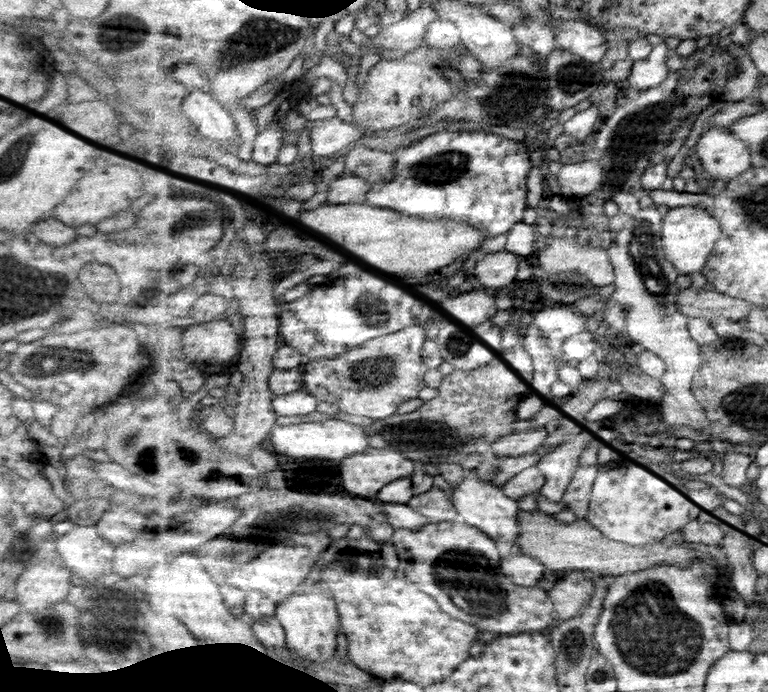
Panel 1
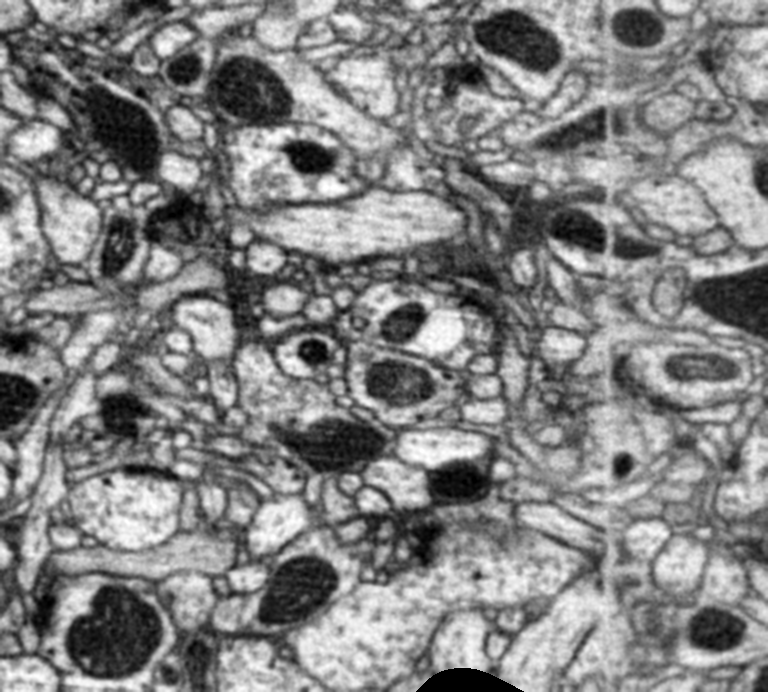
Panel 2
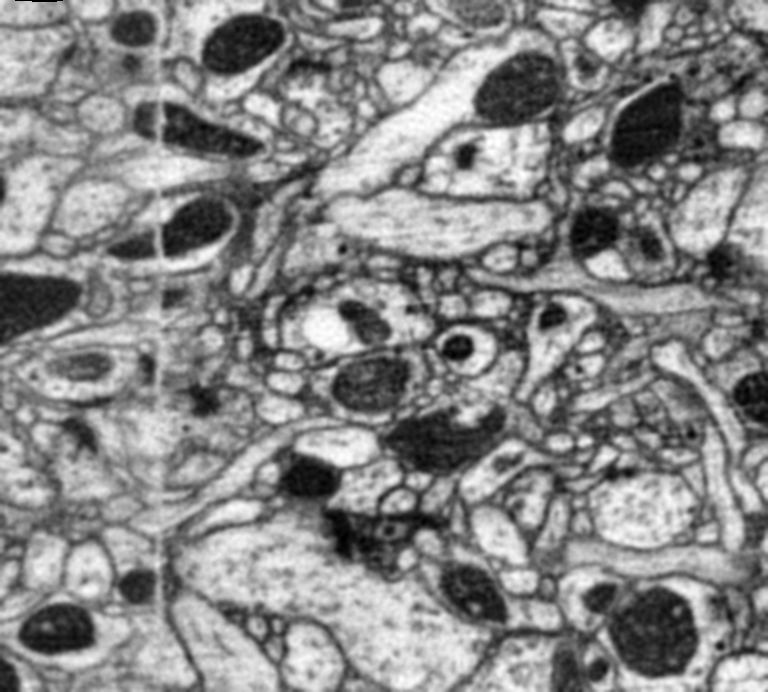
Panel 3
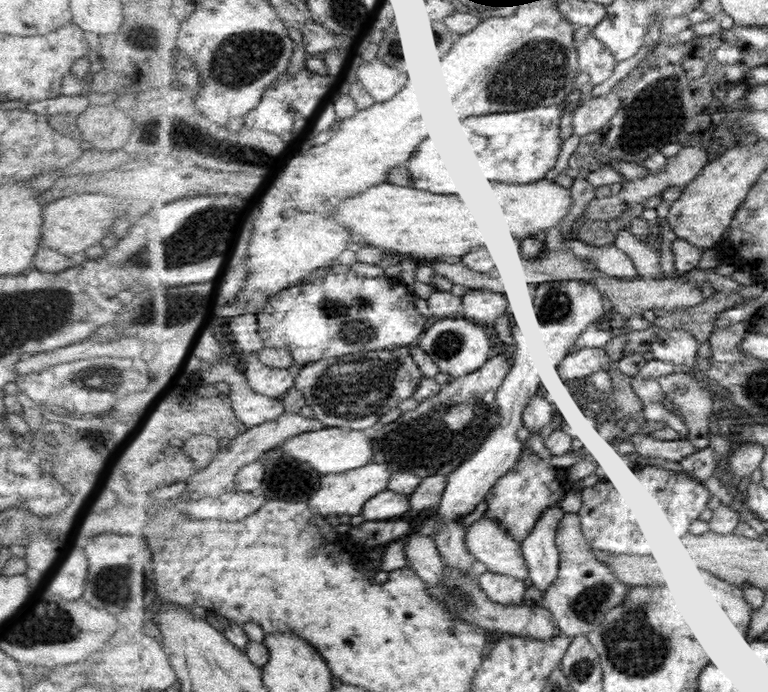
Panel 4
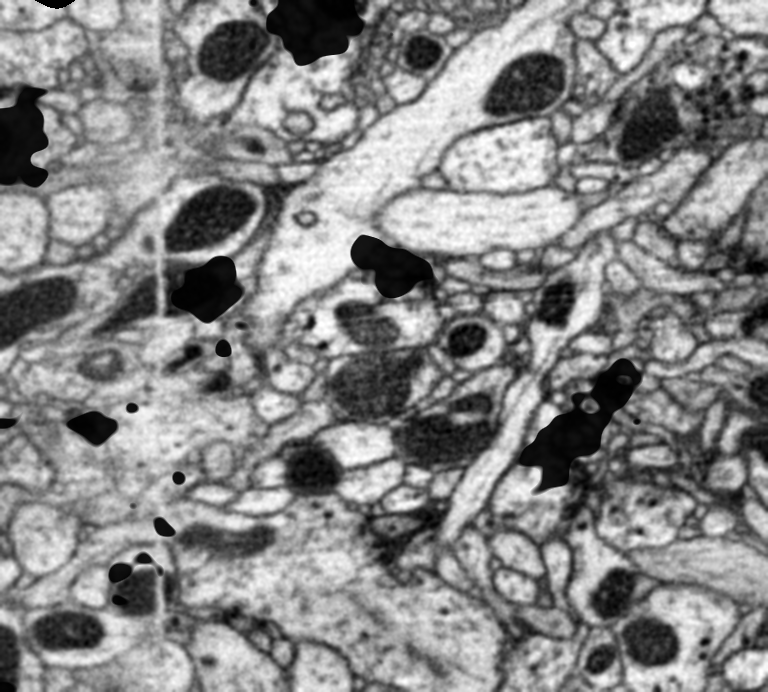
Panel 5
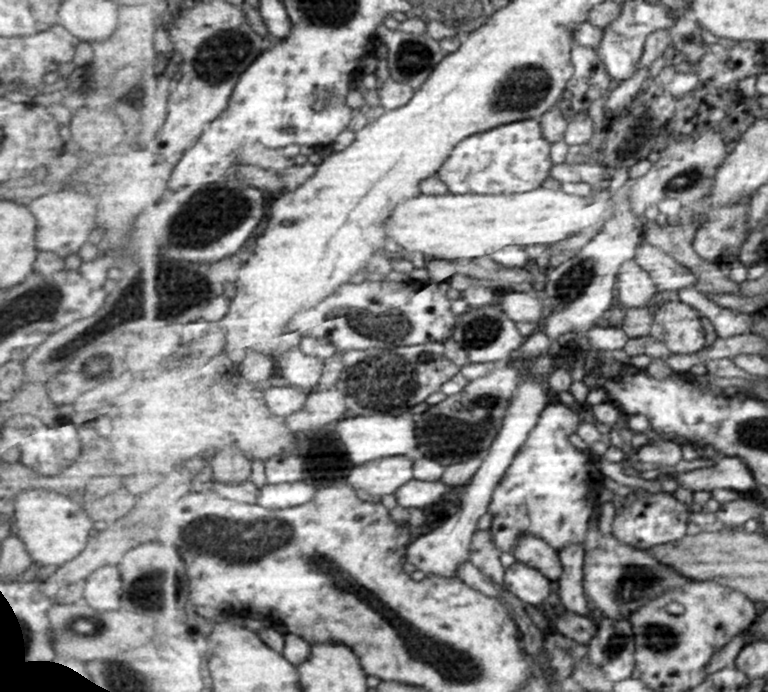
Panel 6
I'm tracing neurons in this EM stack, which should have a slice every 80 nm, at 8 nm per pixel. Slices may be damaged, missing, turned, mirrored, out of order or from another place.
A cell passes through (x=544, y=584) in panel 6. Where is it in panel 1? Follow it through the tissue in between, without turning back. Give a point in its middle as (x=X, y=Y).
(x=525, y=571)

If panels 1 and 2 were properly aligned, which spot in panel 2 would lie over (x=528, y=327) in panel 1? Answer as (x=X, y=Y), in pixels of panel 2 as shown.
(x=233, y=317)

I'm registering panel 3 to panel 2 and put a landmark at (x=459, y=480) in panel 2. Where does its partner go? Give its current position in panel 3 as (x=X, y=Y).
(x=308, y=480)

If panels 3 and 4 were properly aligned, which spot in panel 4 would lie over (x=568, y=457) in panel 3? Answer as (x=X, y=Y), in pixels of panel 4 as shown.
(x=558, y=459)

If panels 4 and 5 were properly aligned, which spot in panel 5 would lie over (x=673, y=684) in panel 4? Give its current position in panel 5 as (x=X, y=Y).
(x=691, y=677)

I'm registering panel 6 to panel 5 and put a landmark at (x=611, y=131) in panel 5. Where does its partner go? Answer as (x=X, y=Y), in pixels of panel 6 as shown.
(x=601, y=136)

